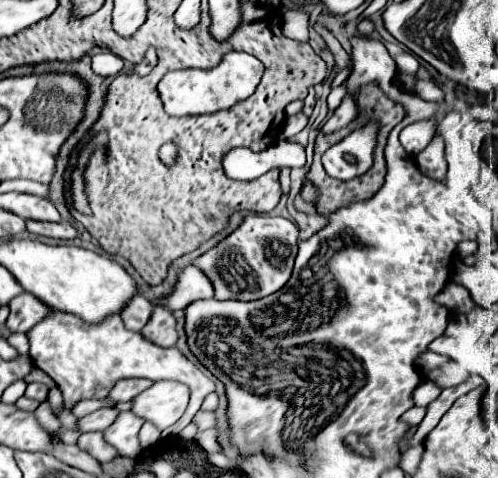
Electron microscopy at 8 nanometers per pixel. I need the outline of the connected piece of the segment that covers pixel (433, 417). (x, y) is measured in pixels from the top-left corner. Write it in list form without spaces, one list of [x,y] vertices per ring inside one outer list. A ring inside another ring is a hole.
[[[474,374],[474,376],[470,376],[466,382],[454,386],[454,388],[442,390],[442,394],[428,406],[428,412],[426,412],[424,420],[416,426],[414,434],[408,438],[408,448],[414,448],[414,446],[422,444],[424,438],[426,438],[426,434],[440,422],[440,418],[452,408],[452,404],[454,404],[462,394],[468,394],[470,390],[474,390],[474,388],[480,386],[480,384],[482,384],[482,378]]]

